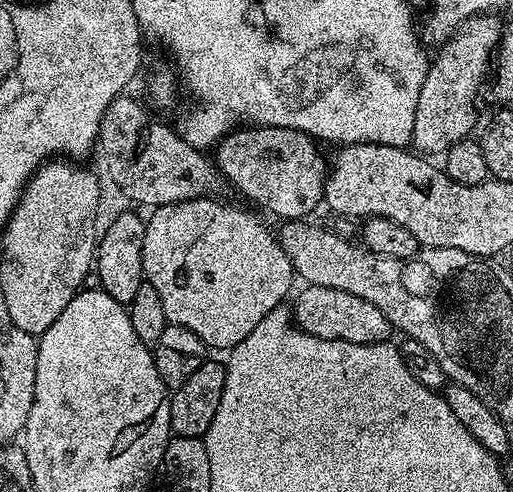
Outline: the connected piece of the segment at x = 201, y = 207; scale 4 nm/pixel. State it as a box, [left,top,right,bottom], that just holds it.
[143,197,295,352]

